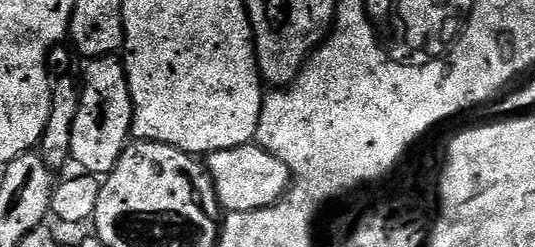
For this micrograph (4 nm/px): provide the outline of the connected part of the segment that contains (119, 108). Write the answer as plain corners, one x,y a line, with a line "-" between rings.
117,56
96,57
87,65
90,66
87,67
86,74
81,74
80,77
82,98
76,111
76,123
72,123
70,156
73,164
78,164
82,168
79,170
87,174
109,175
132,137
132,95
125,64

